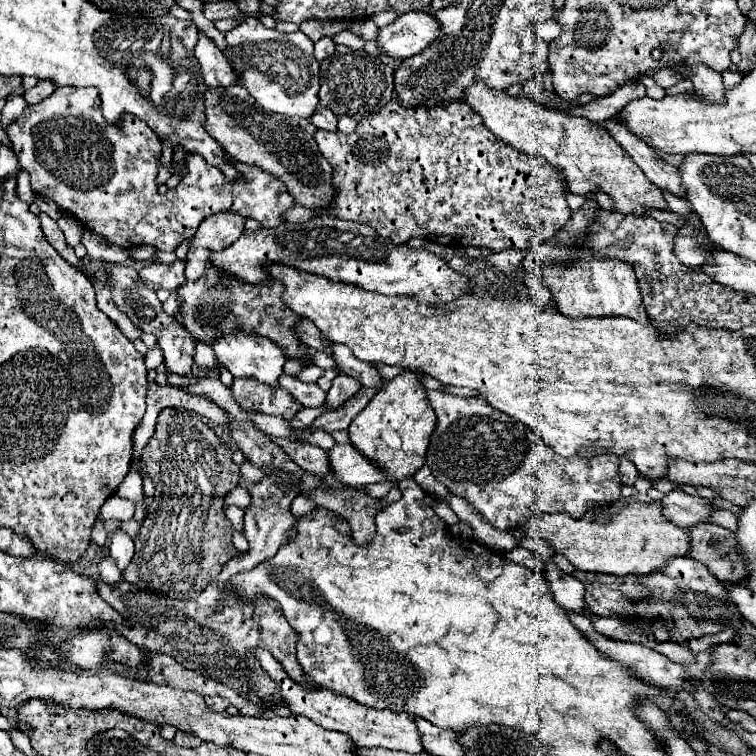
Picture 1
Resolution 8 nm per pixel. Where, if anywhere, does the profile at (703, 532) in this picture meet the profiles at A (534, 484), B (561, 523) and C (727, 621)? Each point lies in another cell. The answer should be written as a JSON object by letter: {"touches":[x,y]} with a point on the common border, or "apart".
{"A":"apart","B":{"touches":[688,542]},"C":{"touches":[706,567]}}

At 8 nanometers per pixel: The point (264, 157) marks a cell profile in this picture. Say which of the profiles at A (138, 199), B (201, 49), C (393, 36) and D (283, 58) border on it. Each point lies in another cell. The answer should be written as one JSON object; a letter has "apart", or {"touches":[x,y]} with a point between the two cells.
{"A":{"touches":[269,174]},"B":{"touches":[222,86]},"C":"apart","D":{"touches":[263,107]}}

